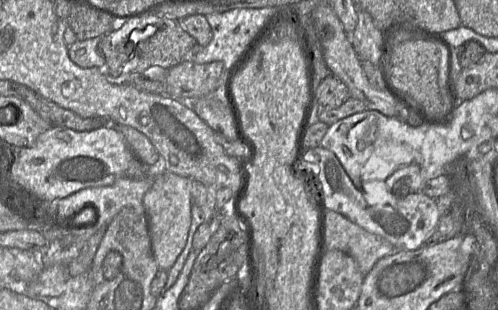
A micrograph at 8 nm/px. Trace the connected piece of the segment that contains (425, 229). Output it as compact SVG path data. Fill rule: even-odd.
M321 145L306 149L304 160L316 165L316 170L310 177L321 190L325 209L342 214L366 231L386 239L398 250L412 251L421 248L438 225L441 212L437 202L422 192L398 197L388 189L385 181L368 181L362 178L361 187L357 187L336 155Z

